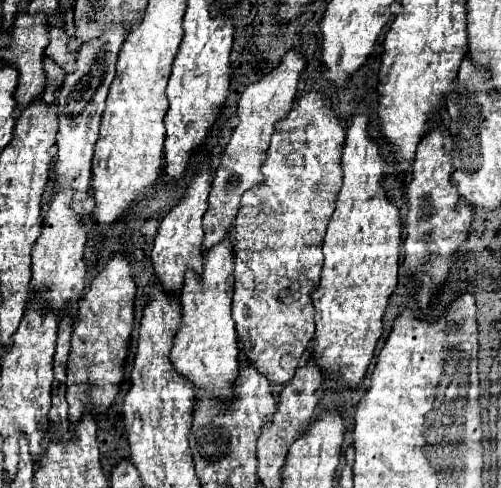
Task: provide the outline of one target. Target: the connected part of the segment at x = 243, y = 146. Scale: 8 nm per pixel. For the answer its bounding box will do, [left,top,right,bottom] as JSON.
[202,51,306,253]

